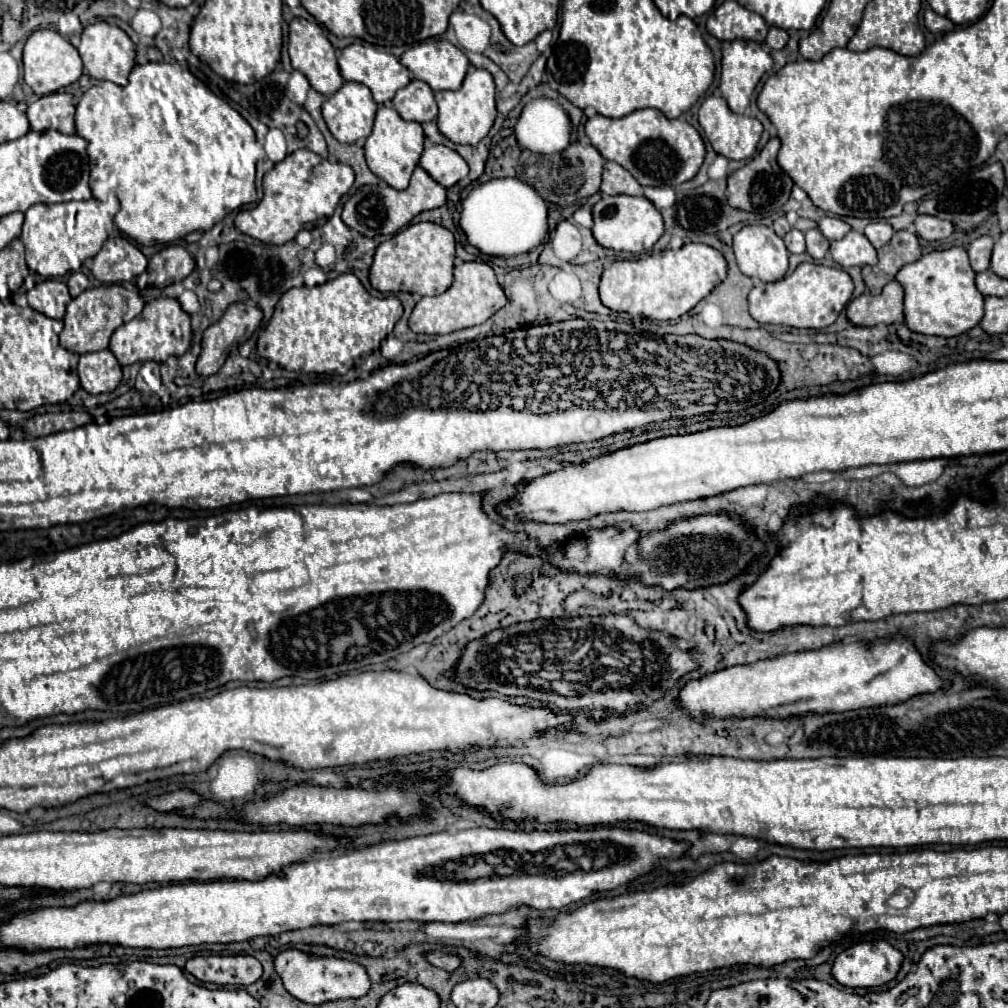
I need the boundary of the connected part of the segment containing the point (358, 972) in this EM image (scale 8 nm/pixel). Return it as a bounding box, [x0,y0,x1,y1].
[274,950,370,1004]

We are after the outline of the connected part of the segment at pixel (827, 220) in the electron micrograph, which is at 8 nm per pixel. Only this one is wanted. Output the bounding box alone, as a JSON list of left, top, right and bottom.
[818,216,850,240]

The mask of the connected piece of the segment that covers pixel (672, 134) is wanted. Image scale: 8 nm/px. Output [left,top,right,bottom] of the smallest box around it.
[584,108,704,186]

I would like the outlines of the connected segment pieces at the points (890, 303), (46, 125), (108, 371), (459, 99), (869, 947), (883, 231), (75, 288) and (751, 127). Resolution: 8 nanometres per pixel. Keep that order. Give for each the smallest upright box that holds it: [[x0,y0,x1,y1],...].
[[846,280,904,326],[26,92,74,134],[78,350,122,394],[436,68,496,144],[832,940,904,988],[864,222,894,250],[68,272,90,298],[698,96,762,160]]

